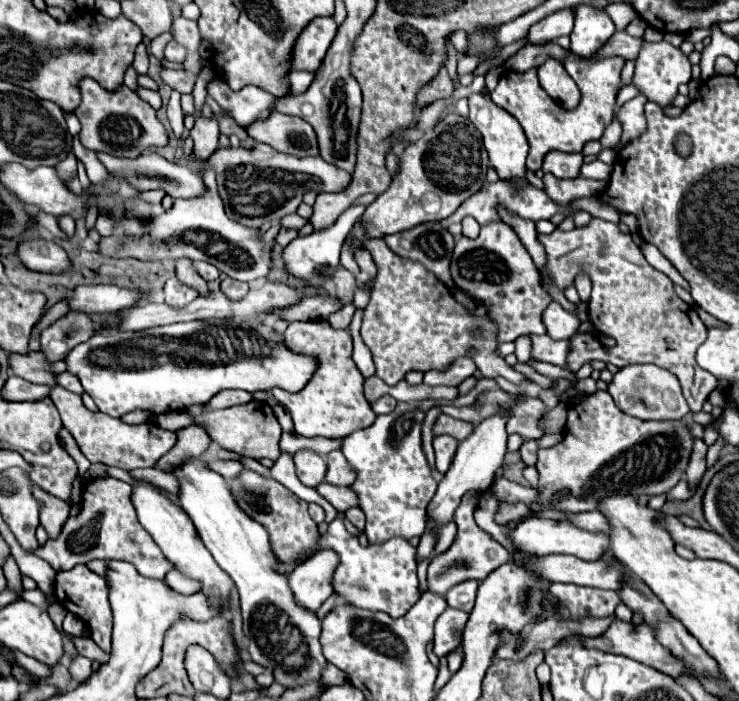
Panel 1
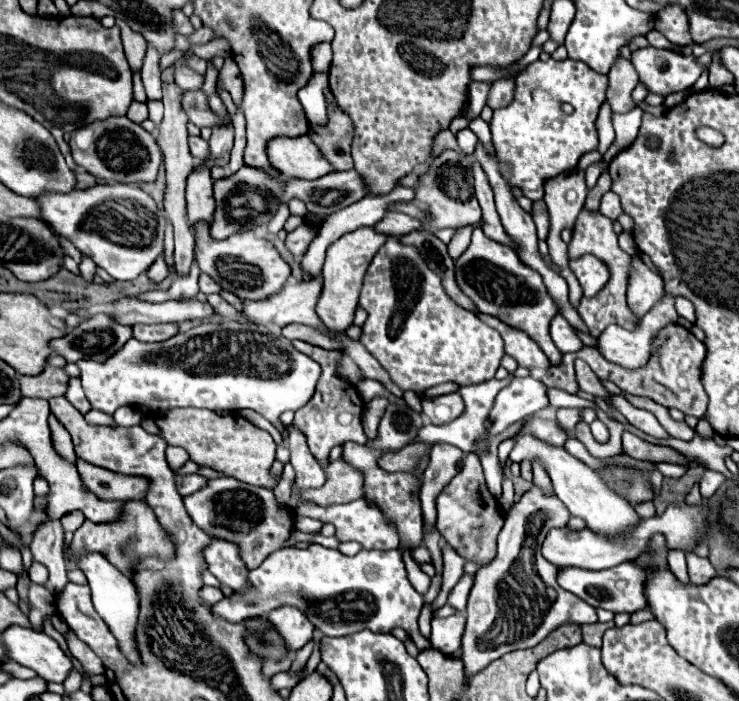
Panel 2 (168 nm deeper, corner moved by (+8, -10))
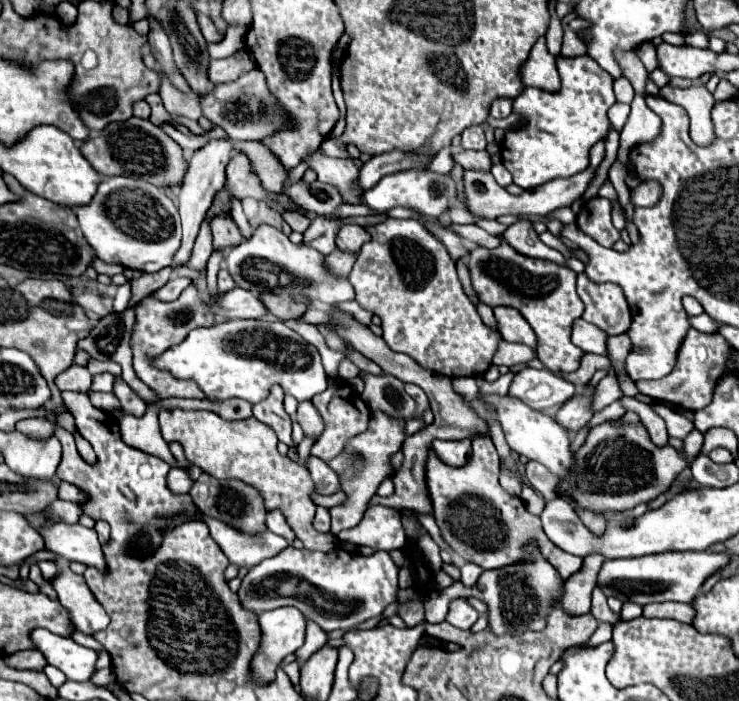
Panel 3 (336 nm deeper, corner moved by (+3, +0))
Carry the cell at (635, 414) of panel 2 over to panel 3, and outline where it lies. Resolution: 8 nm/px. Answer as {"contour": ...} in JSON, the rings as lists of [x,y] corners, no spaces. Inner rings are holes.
{"contour":[[[651,404],[651,408],[665,420],[669,436],[683,440],[693,430],[693,422],[687,420],[681,412],[677,412],[677,410],[673,410],[673,408],[665,406],[665,404]]]}

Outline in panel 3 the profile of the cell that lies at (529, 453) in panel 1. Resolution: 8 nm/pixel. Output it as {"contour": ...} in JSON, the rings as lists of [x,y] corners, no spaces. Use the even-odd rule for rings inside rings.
{"contour":[[[527,462],[525,466],[525,476],[527,476],[527,482],[543,494],[545,500],[553,500],[557,498],[555,496],[555,486],[559,482],[559,478],[555,474],[549,474],[549,470],[545,470],[545,466],[537,464],[537,462]]]}

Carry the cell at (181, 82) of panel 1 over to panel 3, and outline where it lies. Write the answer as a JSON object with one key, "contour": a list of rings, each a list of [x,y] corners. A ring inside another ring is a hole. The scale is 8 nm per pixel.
{"contour":[[[249,70],[241,78],[225,84],[217,84],[211,92],[199,96],[199,104],[203,110],[203,116],[209,118],[213,124],[221,126],[231,140],[259,140],[265,138],[265,134],[273,134],[277,126],[283,126],[287,122],[285,112],[273,102],[267,86],[265,76],[261,70]]]}

